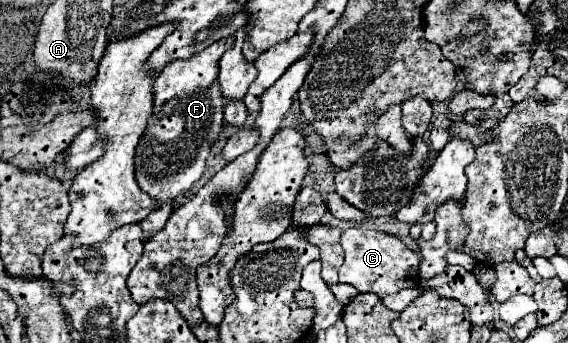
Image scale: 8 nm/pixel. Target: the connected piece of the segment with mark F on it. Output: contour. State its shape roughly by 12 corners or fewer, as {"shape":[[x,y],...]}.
{"shape":[[233,38],[167,64],[135,150],[159,206],[143,240],[205,170],[223,128],[217,62]]}

